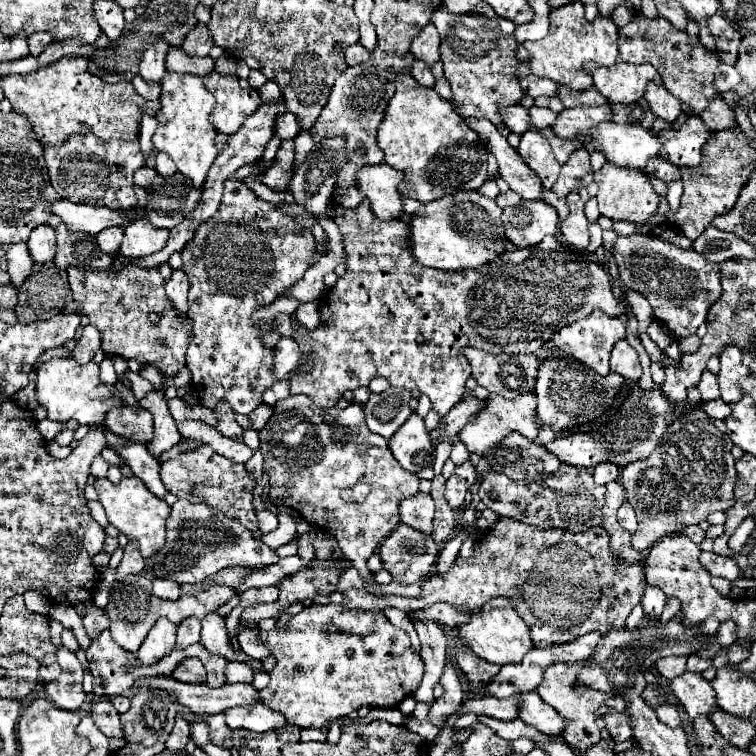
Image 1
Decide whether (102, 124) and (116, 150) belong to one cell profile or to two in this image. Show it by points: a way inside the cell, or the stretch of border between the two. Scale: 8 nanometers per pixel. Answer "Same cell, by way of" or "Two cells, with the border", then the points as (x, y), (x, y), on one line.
Two cells, with the border (44, 146), (61, 146), (72, 134), (81, 131), (82, 126), (90, 127), (92, 132), (104, 142), (138, 138)

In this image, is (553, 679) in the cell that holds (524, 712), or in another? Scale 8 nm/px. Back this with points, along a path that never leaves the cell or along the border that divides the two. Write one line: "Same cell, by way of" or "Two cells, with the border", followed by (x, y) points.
Two cells, with the border (537, 690), (541, 699), (547, 705), (554, 707), (564, 717), (564, 722), (567, 722), (562, 736)

